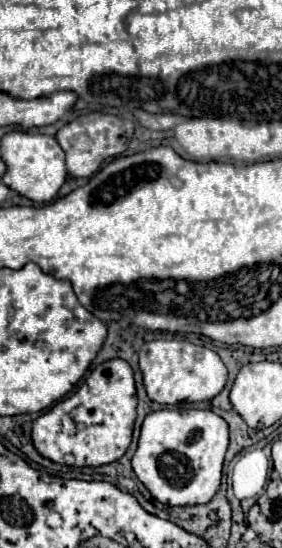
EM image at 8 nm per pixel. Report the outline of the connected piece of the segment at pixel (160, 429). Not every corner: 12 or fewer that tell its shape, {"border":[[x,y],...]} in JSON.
{"border":[[211,410],[147,414],[131,460],[167,506],[207,504],[227,422]]}

